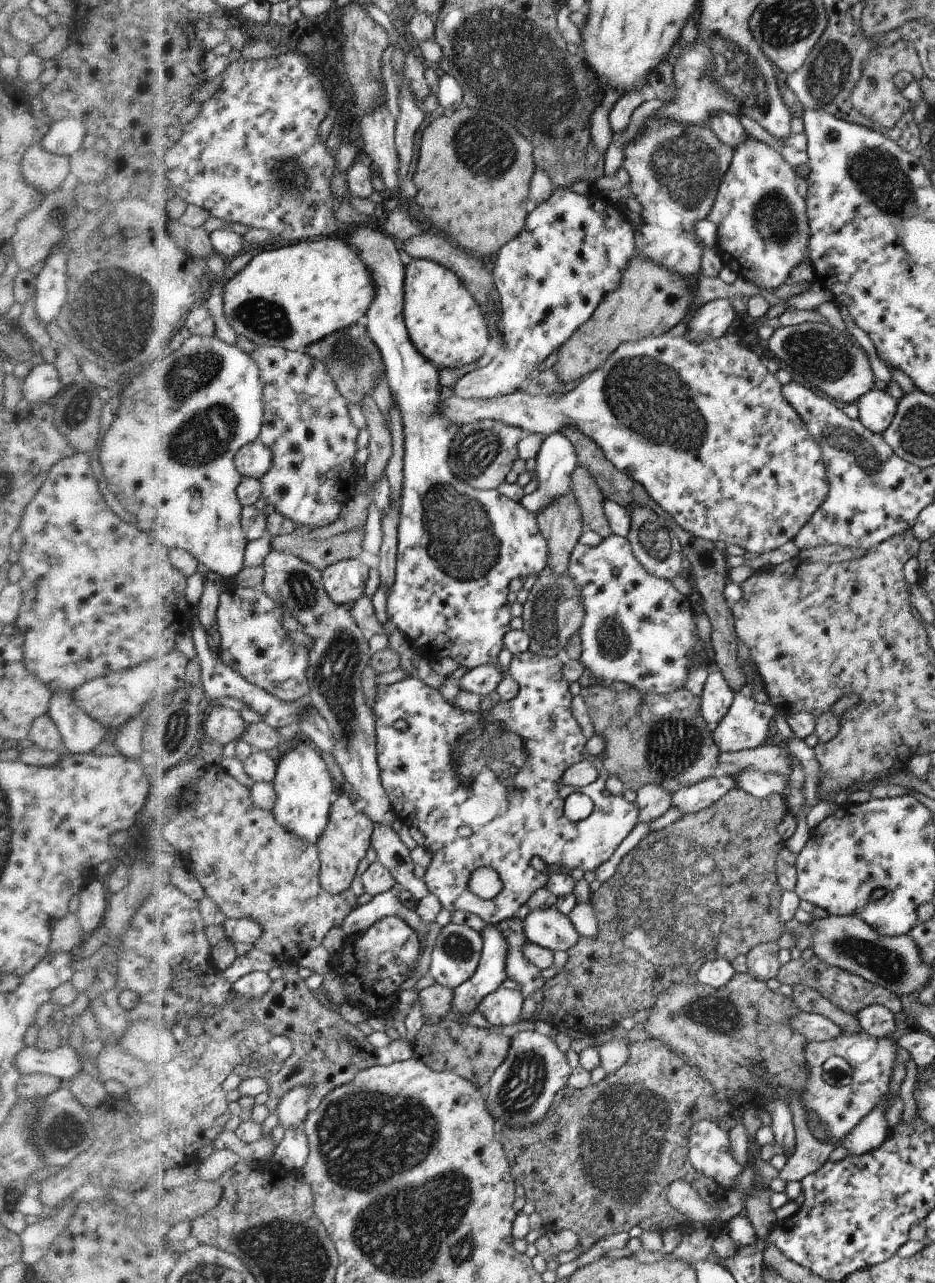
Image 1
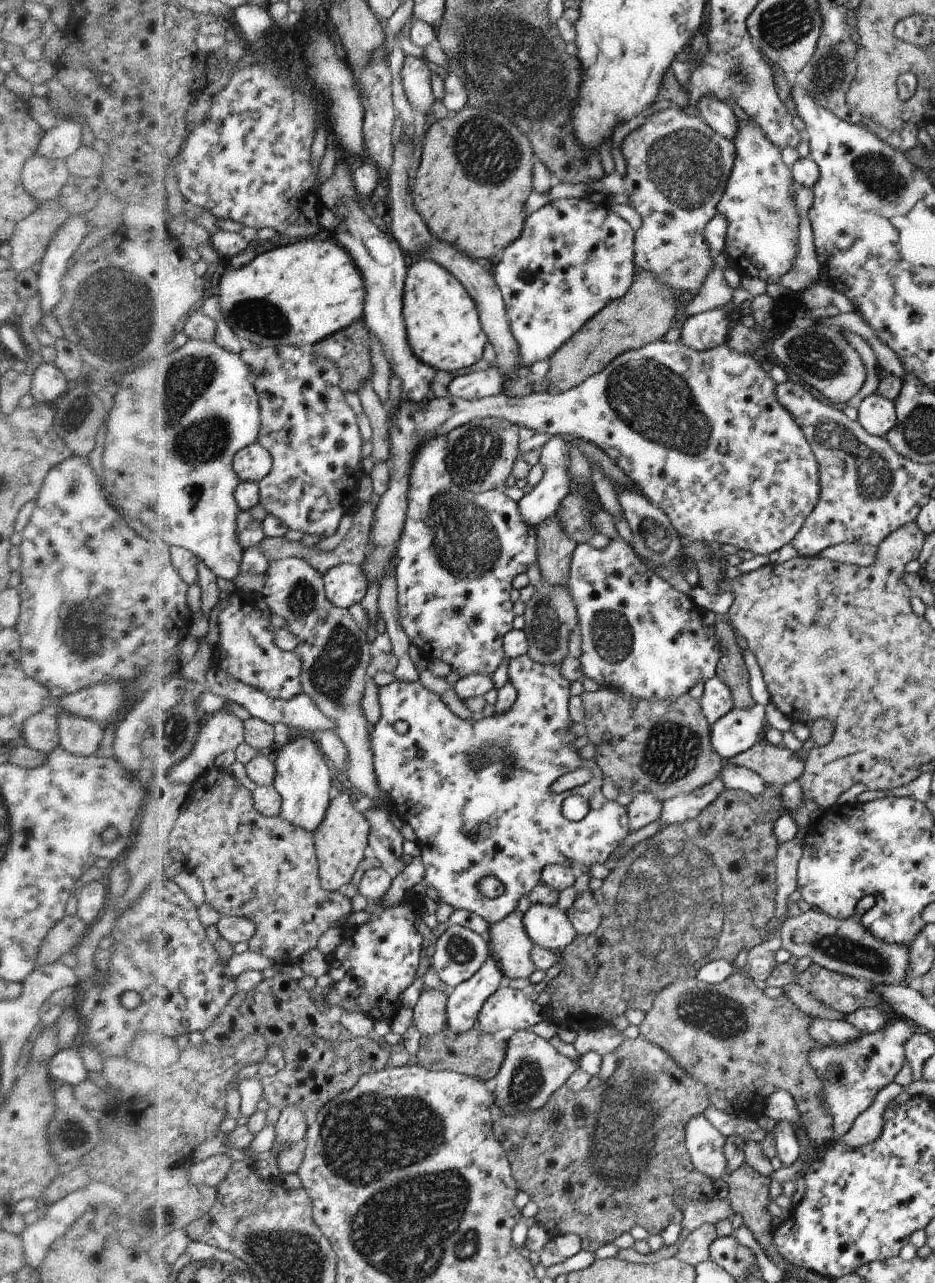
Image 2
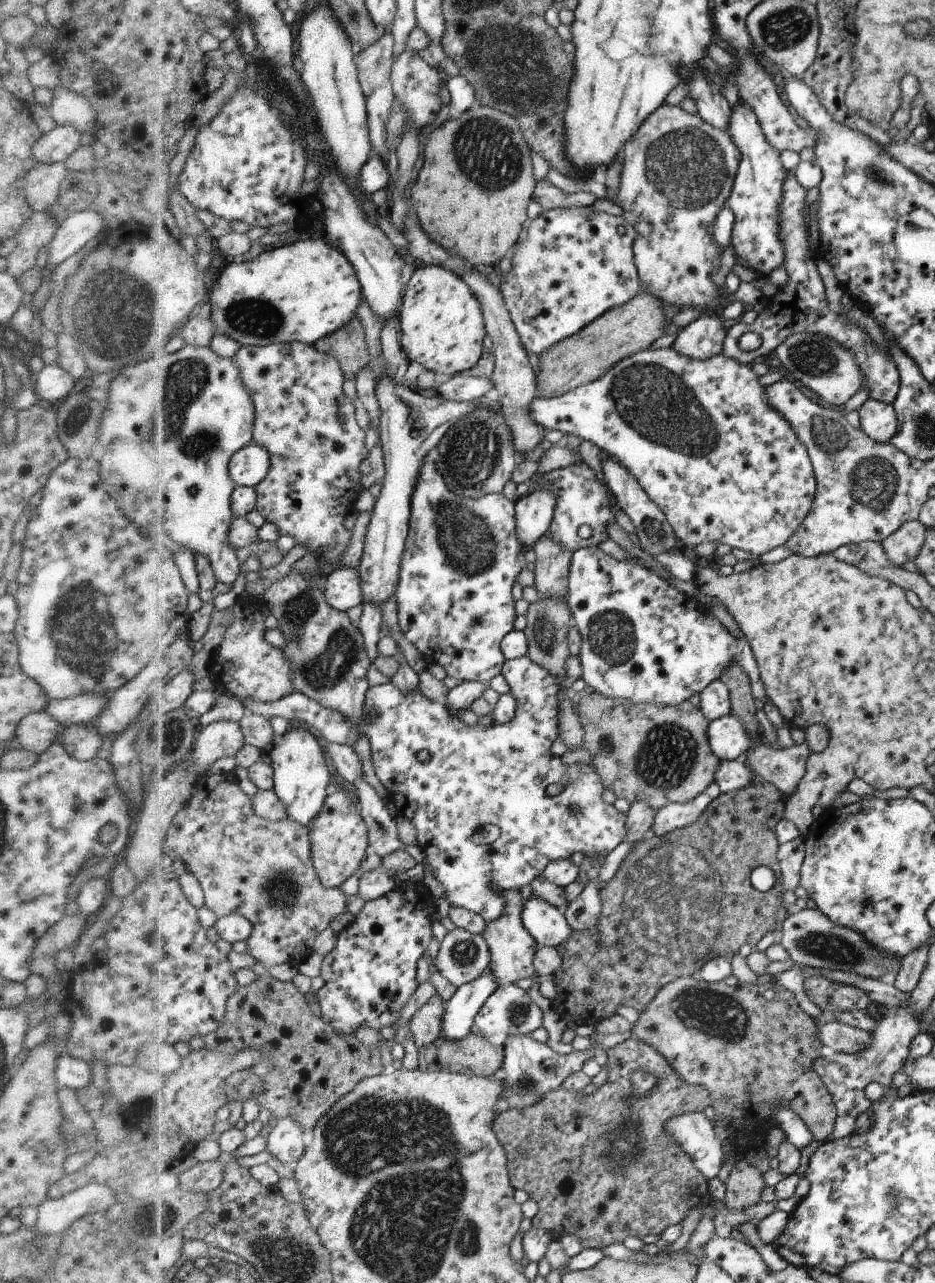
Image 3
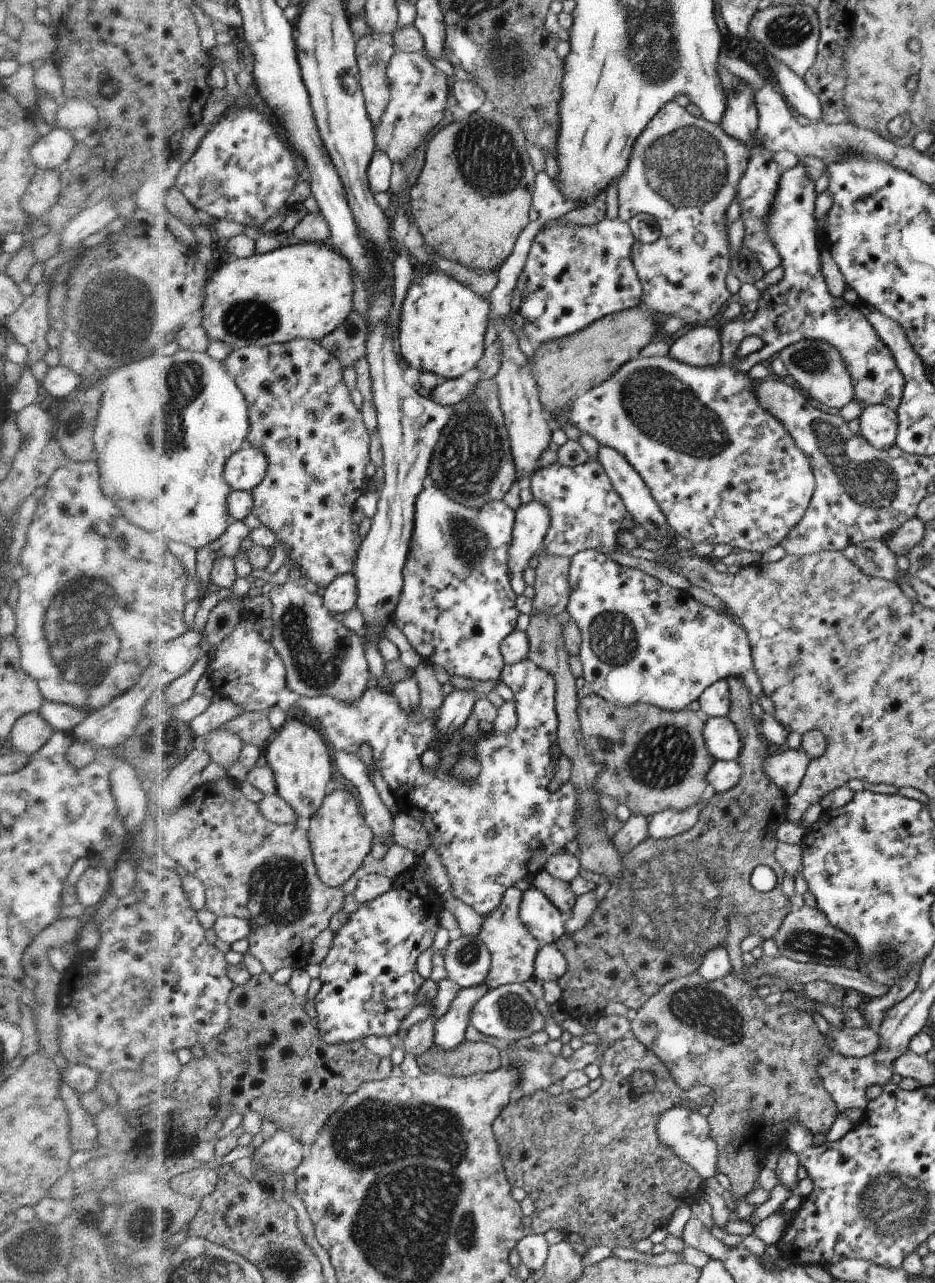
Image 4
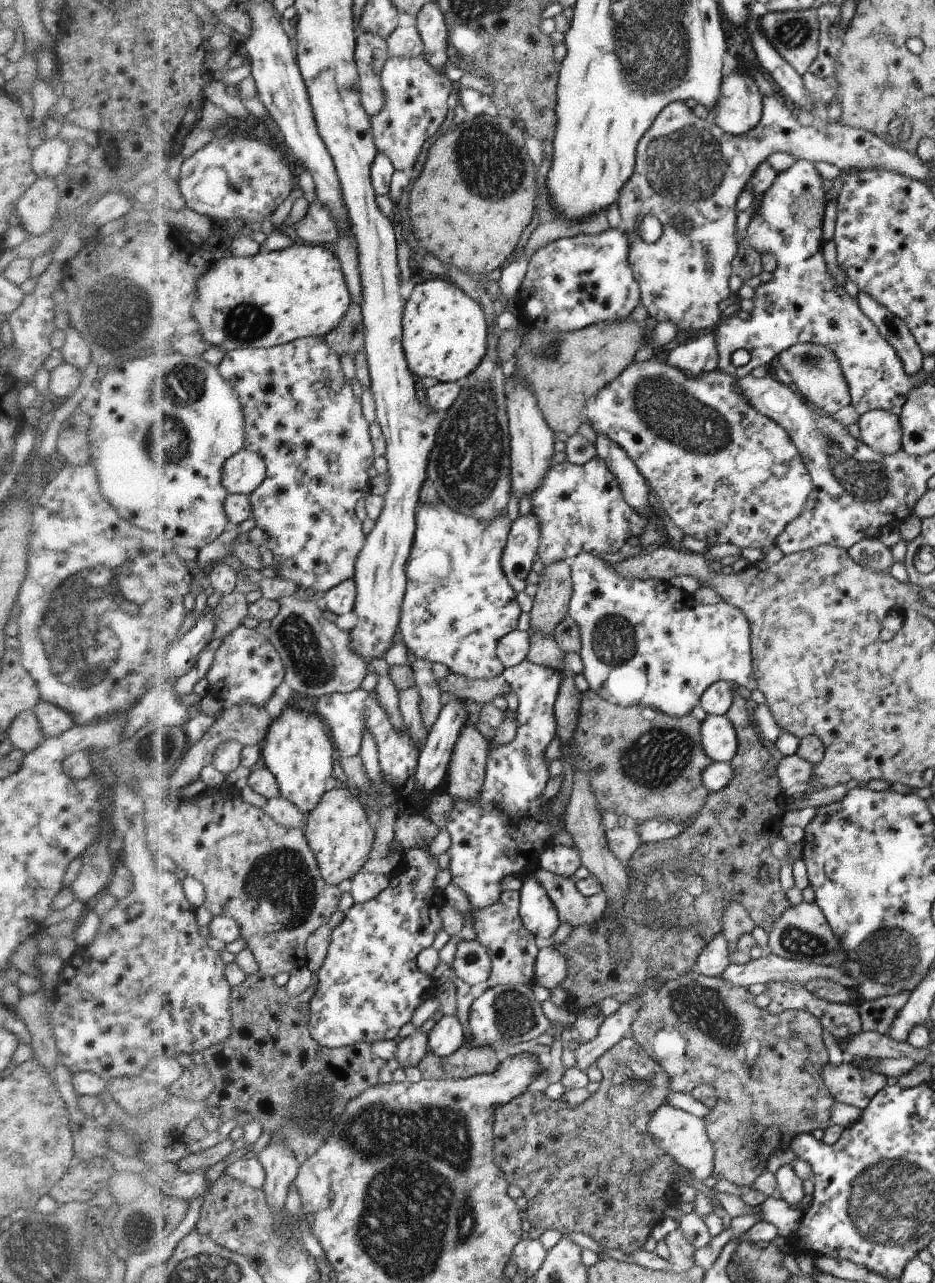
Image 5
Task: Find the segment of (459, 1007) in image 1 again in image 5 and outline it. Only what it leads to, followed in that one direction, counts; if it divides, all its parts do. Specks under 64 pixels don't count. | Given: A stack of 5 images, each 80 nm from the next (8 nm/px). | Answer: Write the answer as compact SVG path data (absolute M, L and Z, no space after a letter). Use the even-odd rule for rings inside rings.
M446 1015L435 1021L428 1035L427 1050L434 1053L438 1059L450 1056L465 1044L462 1024L457 1016Z

